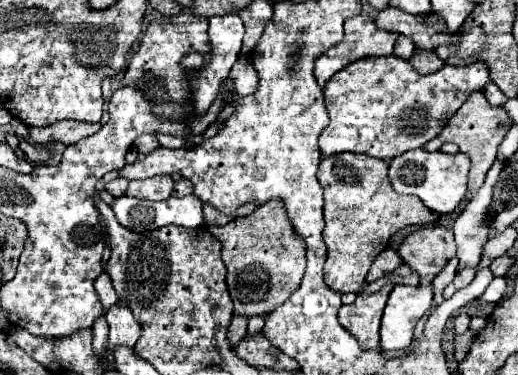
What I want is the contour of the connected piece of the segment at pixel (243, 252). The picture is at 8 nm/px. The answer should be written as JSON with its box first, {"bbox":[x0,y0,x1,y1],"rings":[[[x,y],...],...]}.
{"bbox":[208,199,306,315],"rings":[[[272,199],[252,215],[208,229],[222,243],[222,261],[228,269],[226,283],[234,301],[234,315],[266,315],[280,307],[300,285],[306,269],[306,245],[292,229],[284,201]]]}

